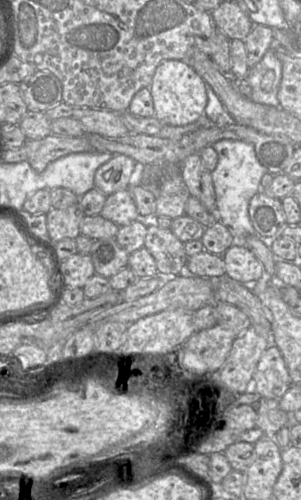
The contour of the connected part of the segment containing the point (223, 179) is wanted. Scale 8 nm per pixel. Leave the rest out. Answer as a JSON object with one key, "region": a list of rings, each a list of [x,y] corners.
{"region":[[[222,139],[212,146],[218,154],[217,166],[211,173],[216,194],[217,220],[231,230],[235,242],[257,235],[249,217],[248,207],[252,197],[259,191],[260,180],[268,172],[267,168],[259,162],[254,146],[248,142]]]}

